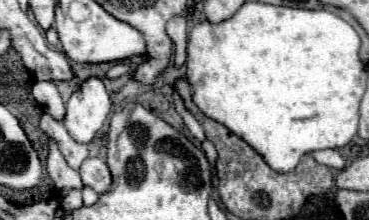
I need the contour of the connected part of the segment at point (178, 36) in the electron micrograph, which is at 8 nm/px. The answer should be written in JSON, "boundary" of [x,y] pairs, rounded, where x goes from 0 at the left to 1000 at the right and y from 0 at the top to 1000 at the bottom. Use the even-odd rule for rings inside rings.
{"boundary":[[[474,77],[469,95],[458,95],[453,105],[453,150],[458,150],[458,168],[474,186],[474,268],[469,268],[469,286],[480,295],[480,305],[491,305],[496,286],[501,286],[501,205],[507,205],[507,105],[501,105],[507,86],[501,77]]]}

